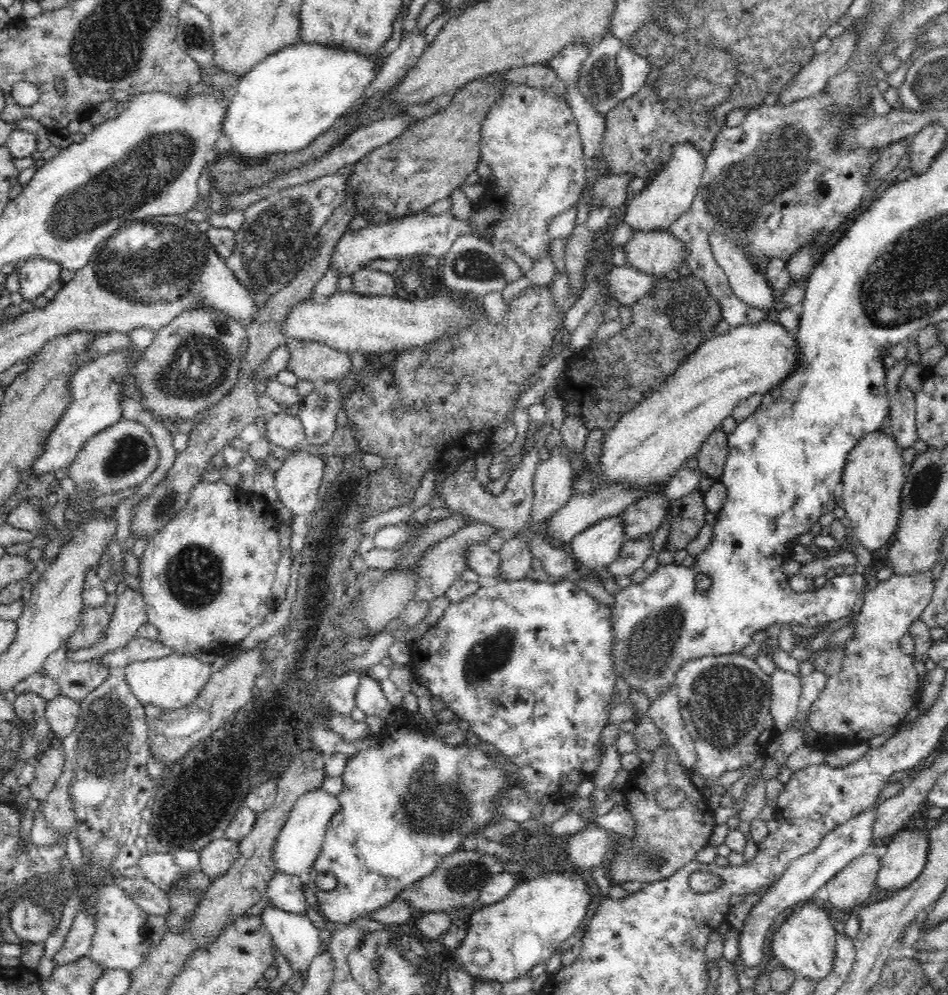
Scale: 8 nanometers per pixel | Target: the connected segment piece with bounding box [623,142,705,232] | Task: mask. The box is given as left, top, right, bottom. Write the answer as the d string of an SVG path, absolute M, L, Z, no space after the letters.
M690 142L676 145L673 151L662 172L632 195L627 203L623 222L632 227L634 232L669 231L673 222L692 204L698 192L705 170L705 156Z

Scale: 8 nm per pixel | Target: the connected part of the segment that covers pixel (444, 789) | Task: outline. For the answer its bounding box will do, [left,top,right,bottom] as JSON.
[304,672,512,926]

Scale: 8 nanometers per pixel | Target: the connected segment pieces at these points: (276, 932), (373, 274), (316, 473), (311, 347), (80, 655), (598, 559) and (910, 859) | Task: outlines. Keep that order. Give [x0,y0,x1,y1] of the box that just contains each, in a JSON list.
[[261,906,320,976],[352,267,396,296],[275,449,324,515],[287,338,352,381],[66,587,148,662],[571,514,628,571],[875,824,929,890]]

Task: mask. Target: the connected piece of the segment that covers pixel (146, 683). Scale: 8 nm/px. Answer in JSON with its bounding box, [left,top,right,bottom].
[123,655,213,712]

